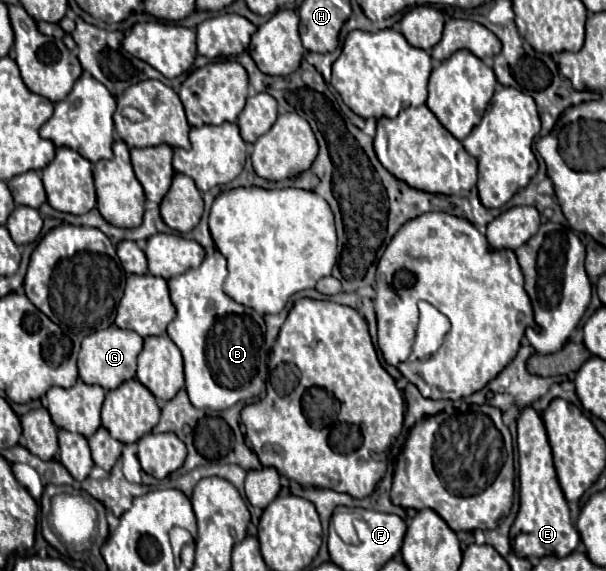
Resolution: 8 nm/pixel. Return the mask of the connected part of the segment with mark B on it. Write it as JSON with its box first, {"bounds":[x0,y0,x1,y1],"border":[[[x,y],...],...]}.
{"bounds":[168,252,268,410],"border":[[[214,252],[204,258],[204,262],[198,268],[192,268],[180,276],[174,276],[168,280],[170,298],[176,306],[176,318],[168,324],[168,336],[172,342],[180,348],[184,356],[184,374],[186,374],[186,390],[190,396],[190,402],[196,408],[214,408],[224,410],[234,406],[240,400],[254,398],[260,394],[260,390],[266,384],[268,376],[268,350],[264,342],[264,318],[238,302],[234,302],[224,290],[224,280],[228,276],[226,270],[226,258],[220,252]]]}

